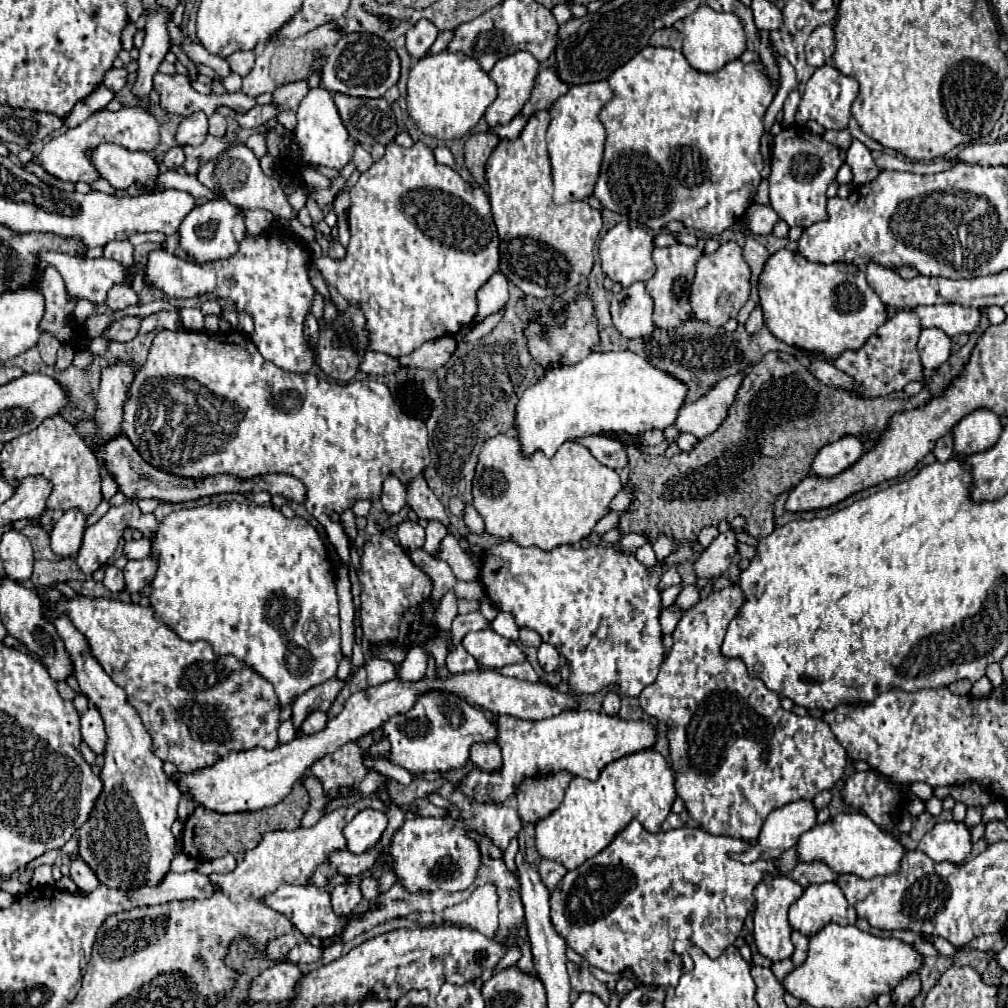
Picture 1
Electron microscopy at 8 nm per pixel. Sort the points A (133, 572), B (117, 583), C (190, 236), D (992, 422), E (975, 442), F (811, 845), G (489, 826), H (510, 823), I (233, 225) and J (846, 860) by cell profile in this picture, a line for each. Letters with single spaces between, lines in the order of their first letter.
A
B
C I
D E
F J
G H

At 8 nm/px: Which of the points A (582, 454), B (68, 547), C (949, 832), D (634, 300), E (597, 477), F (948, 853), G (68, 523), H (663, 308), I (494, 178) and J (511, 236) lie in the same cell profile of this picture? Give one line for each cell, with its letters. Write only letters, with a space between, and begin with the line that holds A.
A E
B G
C F
D
H
I J

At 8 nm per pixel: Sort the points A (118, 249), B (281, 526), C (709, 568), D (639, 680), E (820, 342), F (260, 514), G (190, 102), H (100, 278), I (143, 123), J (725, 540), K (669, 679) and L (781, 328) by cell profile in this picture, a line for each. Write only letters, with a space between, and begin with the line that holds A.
A
B F
C J
D
E L
G
H
I
K

